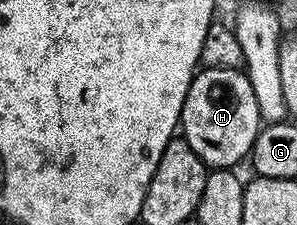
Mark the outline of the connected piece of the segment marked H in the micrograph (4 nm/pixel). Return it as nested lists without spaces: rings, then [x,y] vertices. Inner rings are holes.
[[[202,68],[194,76],[191,87],[187,91],[187,99],[183,99],[180,132],[186,143],[203,159],[206,166],[213,169],[233,169],[241,160],[248,158],[253,152],[253,144],[263,128],[259,103],[255,99],[255,91],[251,91],[248,76],[239,69],[206,69]]]

